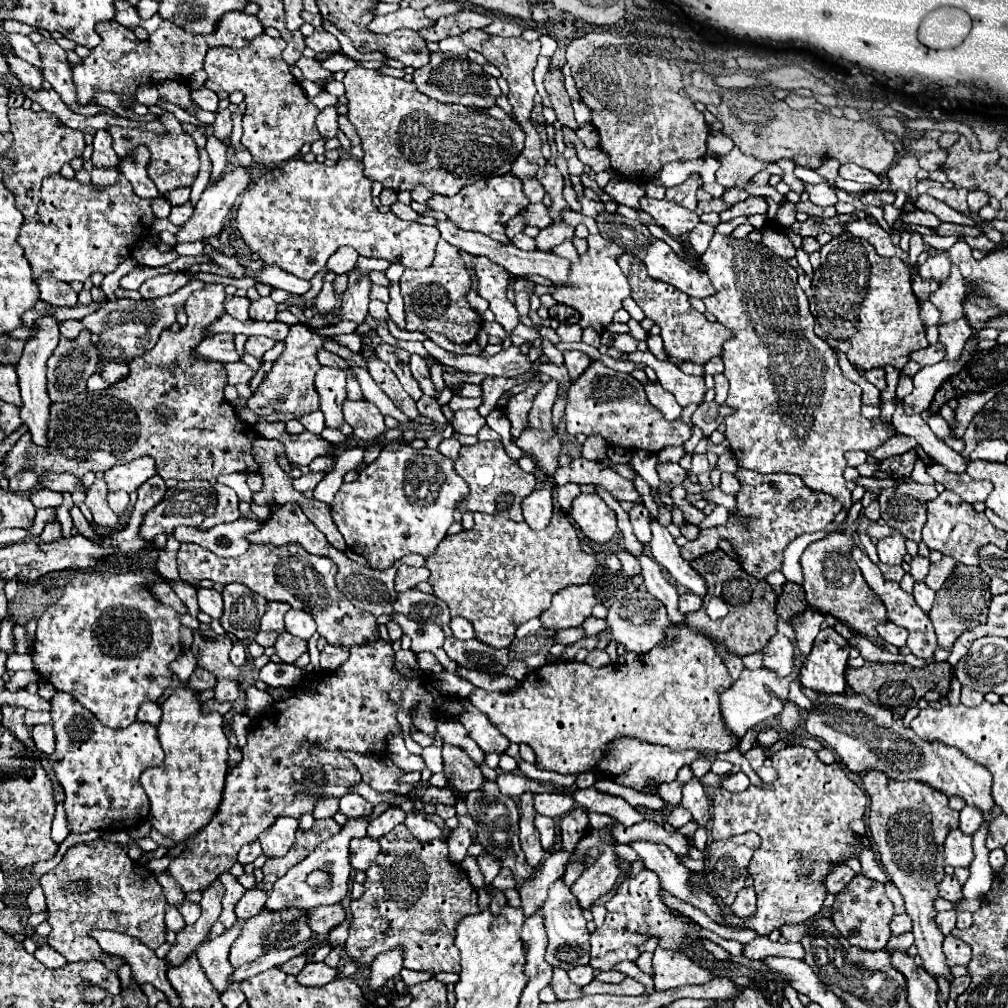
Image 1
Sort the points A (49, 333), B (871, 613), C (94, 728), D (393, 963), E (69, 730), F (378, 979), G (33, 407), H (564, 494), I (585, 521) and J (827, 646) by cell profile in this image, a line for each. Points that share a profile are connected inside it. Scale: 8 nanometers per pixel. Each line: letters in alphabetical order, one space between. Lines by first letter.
A G
B
C E
D F
H
I
J

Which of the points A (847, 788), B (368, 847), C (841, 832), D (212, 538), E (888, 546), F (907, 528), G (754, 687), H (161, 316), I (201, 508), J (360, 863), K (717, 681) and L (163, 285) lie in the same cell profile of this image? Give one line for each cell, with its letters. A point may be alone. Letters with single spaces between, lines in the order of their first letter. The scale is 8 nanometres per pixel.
A C
B J
D
E
F
G
H
I
K
L

